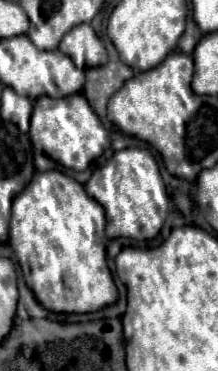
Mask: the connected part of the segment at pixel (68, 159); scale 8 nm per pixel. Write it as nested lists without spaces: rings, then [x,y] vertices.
[[[80,92],[64,98],[40,96],[34,102],[34,112],[30,120],[30,140],[32,144],[40,146],[46,156],[72,170],[86,170],[90,162],[96,160],[104,152],[104,148],[110,146],[106,128]]]

